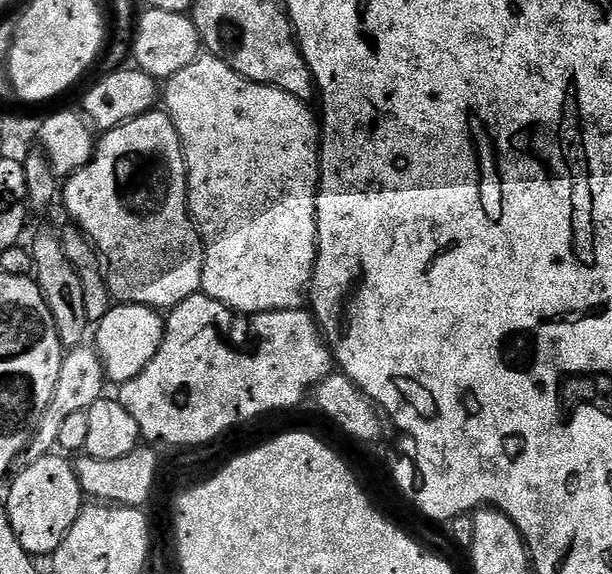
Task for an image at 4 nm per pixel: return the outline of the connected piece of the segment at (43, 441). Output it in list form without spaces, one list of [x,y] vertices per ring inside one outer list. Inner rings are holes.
[[[81,344],[73,346],[65,353],[62,360],[62,372],[58,372],[58,384],[54,388],[54,396],[50,404],[46,404],[46,412],[42,412],[42,420],[38,420],[36,431],[28,442],[26,458],[28,462],[36,462],[47,454],[53,453],[59,447],[58,436],[71,414],[88,410],[94,400],[98,400],[105,393],[106,379],[104,377],[104,361],[95,345]]]

